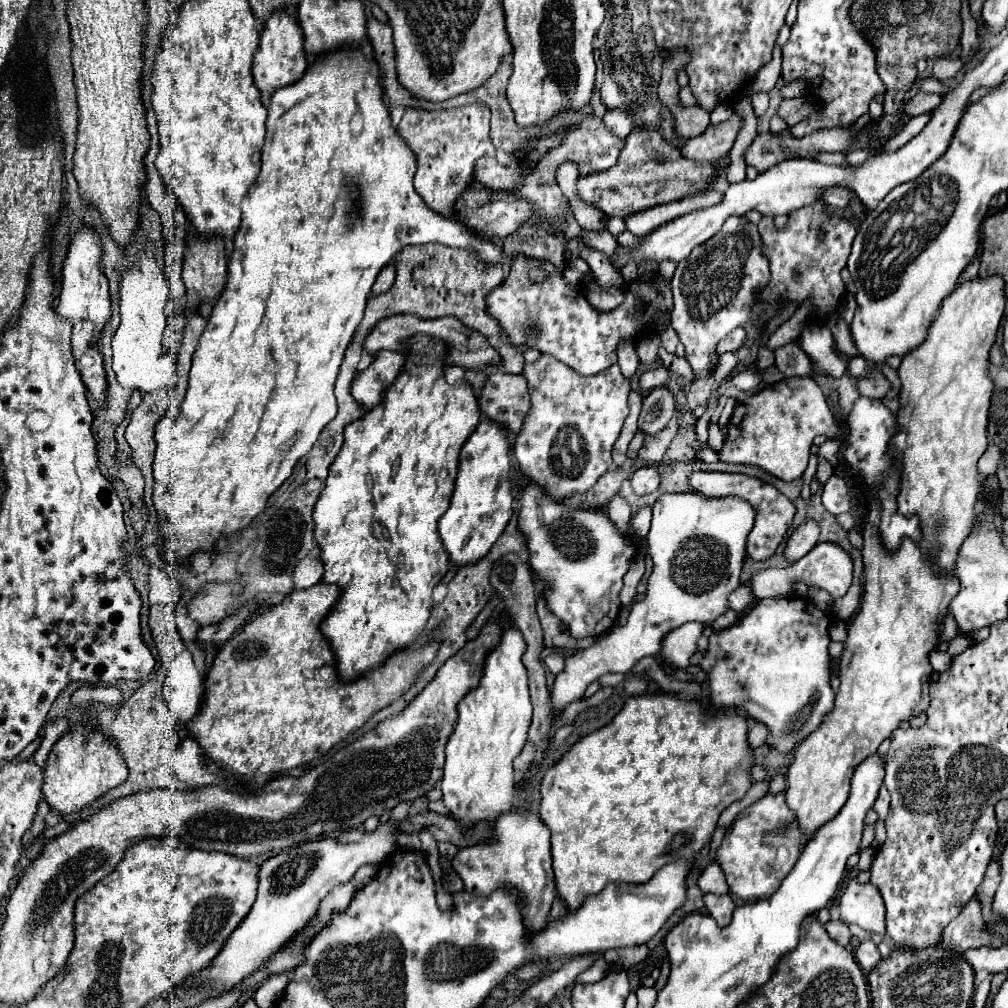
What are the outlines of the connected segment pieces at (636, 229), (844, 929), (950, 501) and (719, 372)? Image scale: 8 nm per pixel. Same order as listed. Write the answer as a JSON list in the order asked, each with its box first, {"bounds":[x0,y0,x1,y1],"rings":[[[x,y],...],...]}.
[{"bounds":[624,190,710,236],"rings":[[[710,190],[704,192],[704,196],[692,196],[692,198],[682,198],[682,200],[676,200],[676,202],[668,202],[668,204],[658,204],[654,208],[648,208],[648,210],[642,210],[642,212],[636,212],[636,214],[630,214],[624,218],[626,222],[626,228],[634,234],[634,236],[642,236],[644,232],[652,232],[652,228],[660,226],[664,220],[674,220],[674,216],[680,216],[680,214],[688,214],[696,208],[706,208],[710,206]]]},{"bounds":[824,920,850,946],"rings":[[[840,920],[838,922],[828,922],[828,924],[824,924],[824,928],[826,928],[828,936],[834,942],[838,942],[842,946],[846,946],[850,942],[850,930],[848,930],[848,926],[844,922],[840,922]]]},{"bounds":[786,276,1004,840],"rings":[[[992,276],[992,278],[976,278],[972,282],[964,282],[960,284],[948,298],[944,298],[940,310],[938,310],[938,316],[934,318],[934,322],[930,324],[928,328],[928,334],[924,338],[924,342],[914,348],[912,352],[908,352],[904,358],[902,358],[902,364],[898,368],[898,378],[902,382],[902,388],[900,388],[900,394],[898,394],[898,402],[900,402],[900,410],[896,412],[896,428],[898,432],[890,438],[890,444],[888,444],[888,452],[892,454],[892,458],[896,458],[896,462],[902,464],[900,468],[900,492],[896,496],[896,504],[898,504],[898,514],[910,518],[910,516],[918,516],[920,518],[920,532],[922,532],[922,540],[920,542],[914,542],[912,538],[904,538],[900,542],[900,546],[896,550],[890,550],[884,546],[882,542],[882,536],[880,536],[880,530],[878,530],[878,522],[874,520],[868,520],[864,524],[864,546],[862,546],[862,554],[864,554],[864,584],[862,584],[862,600],[860,600],[860,608],[858,612],[852,616],[850,624],[848,624],[848,636],[844,640],[844,650],[842,650],[842,656],[840,656],[840,662],[838,662],[838,678],[840,678],[840,688],[838,688],[838,694],[836,694],[836,702],[834,702],[834,708],[824,716],[822,724],[796,748],[794,752],[794,760],[792,764],[788,766],[788,774],[786,774],[786,804],[788,808],[796,814],[796,824],[802,832],[802,836],[808,840],[820,826],[824,826],[828,820],[832,820],[840,808],[846,804],[846,798],[848,798],[848,790],[850,790],[850,778],[852,778],[852,772],[854,768],[864,760],[868,758],[870,754],[874,754],[880,746],[880,742],[890,736],[896,728],[900,728],[904,722],[908,722],[912,716],[918,716],[922,712],[928,710],[928,684],[930,684],[930,676],[932,676],[932,666],[930,666],[930,660],[928,660],[928,654],[932,650],[936,650],[942,642],[946,642],[948,646],[948,653],[951,656],[956,656],[968,646],[970,646],[971,641],[968,639],[967,635],[958,633],[954,638],[950,640],[944,640],[940,638],[940,628],[944,624],[944,616],[948,616],[948,606],[950,602],[954,600],[954,596],[958,594],[958,588],[960,588],[960,582],[956,578],[956,556],[958,556],[958,550],[960,550],[960,544],[966,540],[966,536],[970,534],[972,530],[972,522],[976,518],[974,514],[974,506],[976,506],[976,500],[978,500],[978,494],[980,494],[980,476],[978,476],[978,468],[976,468],[976,462],[978,458],[984,454],[986,446],[988,446],[988,440],[986,440],[986,426],[988,426],[988,408],[990,408],[990,396],[992,396],[992,390],[994,390],[994,384],[992,380],[988,378],[986,374],[986,366],[988,366],[988,352],[990,352],[990,346],[994,344],[996,340],[996,332],[998,332],[998,326],[1000,326],[1000,320],[1002,320],[1002,314],[1004,314],[1004,284],[998,280],[998,276]]]},{"bounds":[714,352,738,382],"rings":[[[724,352],[724,354],[718,358],[718,366],[716,366],[714,378],[716,378],[718,382],[722,382],[722,380],[730,374],[730,370],[734,370],[736,366],[738,366],[738,358],[736,358],[734,354],[730,354],[730,352]]]}]

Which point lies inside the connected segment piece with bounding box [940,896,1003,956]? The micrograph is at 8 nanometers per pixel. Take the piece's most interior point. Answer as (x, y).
(969, 930)

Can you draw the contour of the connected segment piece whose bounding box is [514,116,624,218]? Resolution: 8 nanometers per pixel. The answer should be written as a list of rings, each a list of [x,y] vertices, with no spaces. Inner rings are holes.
[[[586,116],[582,126],[578,130],[568,130],[568,132],[558,132],[552,138],[542,138],[536,148],[528,150],[526,156],[522,156],[522,160],[526,162],[528,168],[532,168],[532,174],[514,188],[514,192],[518,196],[528,196],[528,200],[532,200],[536,204],[536,208],[540,212],[544,212],[548,218],[556,218],[558,214],[566,214],[568,212],[568,204],[564,198],[554,198],[554,194],[536,194],[538,184],[556,184],[554,180],[554,172],[556,166],[564,160],[574,160],[578,164],[580,174],[590,174],[590,172],[600,172],[610,168],[612,164],[616,164],[618,154],[624,146],[624,140],[614,138],[602,124],[600,118],[596,116]]]

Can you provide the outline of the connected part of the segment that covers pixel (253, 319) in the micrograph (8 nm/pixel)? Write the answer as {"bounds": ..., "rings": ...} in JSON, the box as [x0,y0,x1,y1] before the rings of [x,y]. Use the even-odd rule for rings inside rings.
{"bounds":[154,50,518,566],"rings":[[[340,50],[336,54],[330,54],[326,58],[318,58],[310,64],[302,80],[298,80],[292,86],[278,88],[276,94],[270,98],[268,106],[268,120],[266,120],[266,140],[262,146],[262,172],[244,196],[240,210],[242,210],[242,224],[234,238],[234,250],[228,266],[228,280],[226,288],[216,300],[208,326],[200,338],[200,344],[192,358],[192,370],[188,380],[188,392],[180,410],[180,416],[176,420],[164,418],[156,426],[156,456],[154,456],[154,506],[158,510],[160,518],[160,532],[166,538],[166,558],[170,564],[178,566],[184,560],[188,560],[194,552],[204,548],[216,548],[218,540],[222,540],[230,532],[238,532],[244,528],[256,514],[260,514],[266,506],[268,496],[292,474],[294,464],[314,446],[318,440],[318,434],[322,428],[336,416],[336,398],[334,398],[334,380],[338,376],[340,364],[344,360],[344,352],[352,340],[354,330],[362,322],[364,306],[368,292],[378,276],[378,272],[394,258],[396,252],[400,252],[404,246],[412,244],[428,244],[428,242],[440,242],[444,246],[454,248],[472,248],[478,260],[484,260],[492,266],[512,266],[516,262],[518,254],[508,254],[502,246],[492,244],[486,236],[480,236],[478,232],[470,230],[456,218],[444,218],[438,212],[432,212],[420,196],[416,196],[416,190],[412,188],[412,172],[416,172],[416,164],[412,164],[412,152],[404,148],[404,142],[400,140],[400,134],[390,126],[390,114],[386,104],[382,102],[382,84],[380,78],[370,72],[370,64],[364,62],[364,54],[358,54],[356,50]],[[362,114],[364,126],[362,132],[354,138],[350,134],[350,122],[352,116]]]}

